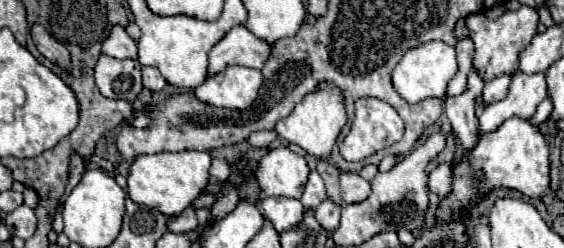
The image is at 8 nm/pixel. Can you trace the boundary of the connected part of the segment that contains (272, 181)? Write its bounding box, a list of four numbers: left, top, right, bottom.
[256,147,308,199]

